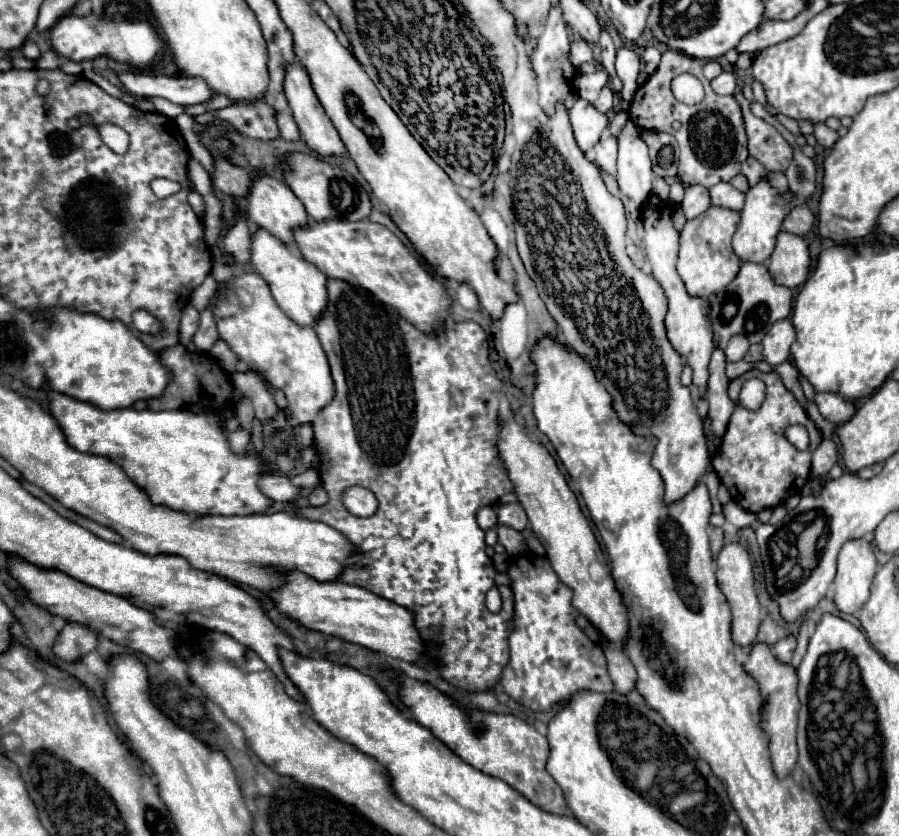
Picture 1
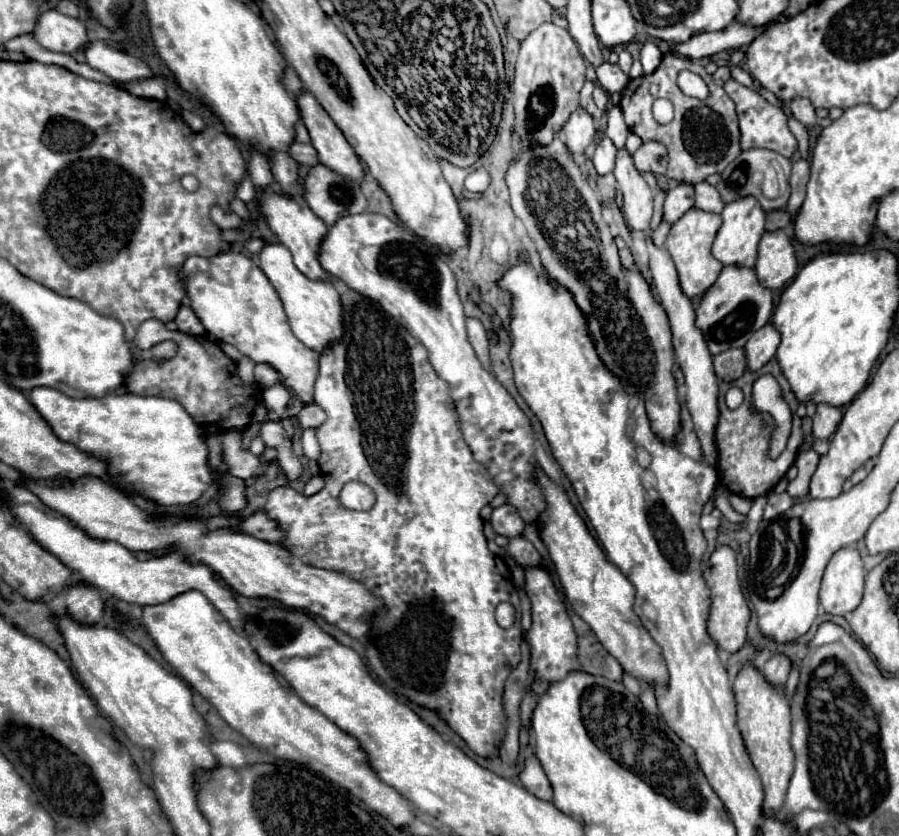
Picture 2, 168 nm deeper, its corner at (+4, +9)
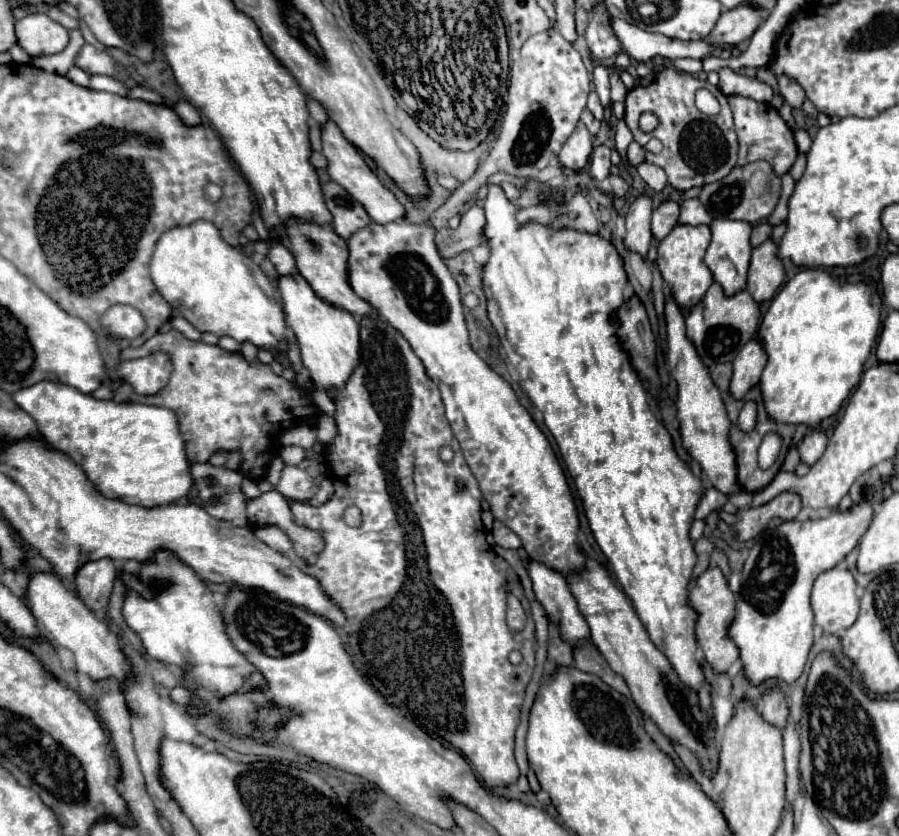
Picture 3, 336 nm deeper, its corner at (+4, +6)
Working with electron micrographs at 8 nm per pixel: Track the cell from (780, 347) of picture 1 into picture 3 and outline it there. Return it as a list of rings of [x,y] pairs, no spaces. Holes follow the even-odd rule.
[[[757,340],[747,342],[747,346],[739,350],[739,354],[733,360],[733,376],[729,386],[729,392],[735,400],[743,400],[749,388],[759,382],[765,362],[767,362],[767,354]]]

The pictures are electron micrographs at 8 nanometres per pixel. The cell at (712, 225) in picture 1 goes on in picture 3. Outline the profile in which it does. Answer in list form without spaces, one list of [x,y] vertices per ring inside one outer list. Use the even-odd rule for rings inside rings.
[[[677,224],[671,230],[671,234],[667,234],[667,238],[663,238],[659,242],[657,268],[659,268],[665,284],[669,286],[673,300],[683,310],[691,310],[703,298],[705,290],[713,284],[713,276],[703,262],[703,254],[709,246],[709,240],[711,240],[709,226],[681,226],[681,224]]]

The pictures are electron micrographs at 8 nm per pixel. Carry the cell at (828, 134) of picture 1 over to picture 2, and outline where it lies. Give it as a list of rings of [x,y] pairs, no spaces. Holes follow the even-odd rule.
[[[793,99],[793,101],[789,103],[789,109],[791,109],[793,117],[799,119],[805,127],[815,127],[815,125],[817,125],[815,107],[811,105],[809,99]]]

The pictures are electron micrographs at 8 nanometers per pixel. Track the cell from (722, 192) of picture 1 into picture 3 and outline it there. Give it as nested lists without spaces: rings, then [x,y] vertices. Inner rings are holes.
[[[693,198],[693,200],[685,200],[685,202],[681,204],[679,224],[687,224],[687,226],[711,224],[711,216],[709,216],[707,210],[701,206],[701,202],[699,202],[697,198]]]

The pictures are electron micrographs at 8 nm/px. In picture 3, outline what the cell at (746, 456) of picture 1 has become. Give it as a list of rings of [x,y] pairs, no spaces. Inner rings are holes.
[[[753,386],[753,388],[747,392],[747,396],[745,396],[743,400],[733,400],[733,398],[729,396],[729,398],[725,400],[725,406],[727,406],[727,412],[729,412],[729,420],[731,420],[731,444],[733,444],[733,450],[735,450],[735,454],[737,454],[737,480],[739,480],[739,486],[741,486],[743,490],[747,490],[747,492],[759,492],[759,490],[763,490],[763,488],[773,480],[773,476],[779,472],[779,468],[781,468],[781,464],[783,464],[783,458],[785,458],[785,454],[787,454],[787,450],[789,450],[789,442],[791,442],[791,436],[793,436],[793,432],[795,432],[795,426],[775,424],[773,420],[769,420],[767,412],[765,412],[765,408],[763,408],[763,400],[761,400],[761,390],[759,390],[759,386]],[[749,400],[757,404],[757,424],[755,424],[755,428],[753,428],[751,432],[741,432],[741,430],[735,426],[735,422],[737,422],[739,410],[741,410],[743,404],[749,402]],[[769,432],[779,434],[781,440],[783,440],[783,446],[781,446],[781,452],[779,452],[777,462],[775,462],[771,468],[761,470],[759,464],[757,464],[757,450],[759,450],[759,444],[761,444],[763,436],[769,434]]]

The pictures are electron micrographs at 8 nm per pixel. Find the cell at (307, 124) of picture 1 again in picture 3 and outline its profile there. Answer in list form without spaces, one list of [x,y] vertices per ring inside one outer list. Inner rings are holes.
[[[327,122],[325,128],[323,128],[323,154],[329,160],[327,174],[331,176],[331,180],[341,184],[367,210],[367,214],[373,222],[389,224],[389,222],[397,222],[397,220],[405,218],[403,204],[399,204],[395,194],[381,184],[381,180],[373,174],[373,170],[363,160],[361,152],[341,134],[341,130],[335,122]]]

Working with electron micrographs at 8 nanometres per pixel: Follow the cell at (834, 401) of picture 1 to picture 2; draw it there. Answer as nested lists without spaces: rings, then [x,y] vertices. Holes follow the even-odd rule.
[[[819,403],[817,413],[813,417],[815,439],[829,439],[835,433],[841,417],[843,417],[843,413],[839,407],[831,407],[829,403]]]

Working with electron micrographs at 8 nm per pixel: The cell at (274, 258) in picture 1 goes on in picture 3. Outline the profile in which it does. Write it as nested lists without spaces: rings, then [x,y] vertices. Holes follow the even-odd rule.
[[[299,274],[279,276],[277,288],[281,292],[283,308],[287,314],[287,326],[297,336],[297,342],[301,346],[301,360],[303,360],[303,366],[309,370],[313,384],[325,392],[333,388],[343,390],[355,366],[359,366],[359,324],[357,320],[349,312],[335,308],[323,302],[321,298],[317,298],[311,286],[305,282],[305,278]]]

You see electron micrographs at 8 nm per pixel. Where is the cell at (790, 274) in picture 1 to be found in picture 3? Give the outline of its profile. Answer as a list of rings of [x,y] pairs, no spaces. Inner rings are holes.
[[[773,240],[753,248],[751,266],[747,276],[747,292],[755,302],[771,300],[785,280],[785,270],[777,258],[777,244]]]

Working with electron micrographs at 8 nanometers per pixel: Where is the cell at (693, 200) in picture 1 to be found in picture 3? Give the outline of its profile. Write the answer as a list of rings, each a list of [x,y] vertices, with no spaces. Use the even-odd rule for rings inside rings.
[[[663,202],[655,212],[653,212],[653,222],[651,222],[651,232],[657,240],[663,240],[677,224],[679,220],[679,204],[675,202]]]

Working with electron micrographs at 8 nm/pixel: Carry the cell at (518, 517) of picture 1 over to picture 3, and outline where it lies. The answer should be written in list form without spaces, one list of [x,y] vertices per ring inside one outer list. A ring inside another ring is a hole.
[[[495,522],[493,524],[493,538],[495,542],[501,546],[501,548],[511,548],[511,550],[517,550],[521,546],[521,540],[517,534],[513,534],[507,526],[503,526],[501,522]]]

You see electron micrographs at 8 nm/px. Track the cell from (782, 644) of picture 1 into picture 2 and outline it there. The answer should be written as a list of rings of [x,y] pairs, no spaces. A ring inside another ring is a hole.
[[[775,653],[767,659],[767,663],[763,665],[763,671],[765,671],[767,681],[777,683],[777,685],[785,685],[787,675],[789,675],[789,667],[791,667],[789,657],[785,653]]]

